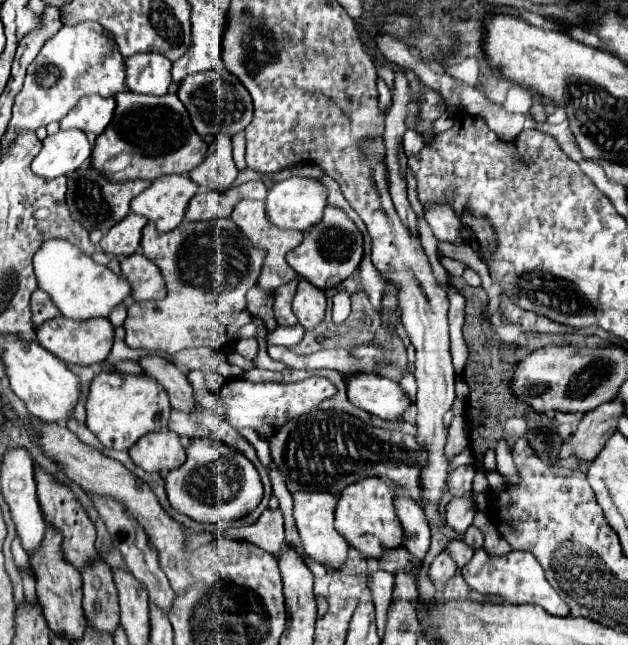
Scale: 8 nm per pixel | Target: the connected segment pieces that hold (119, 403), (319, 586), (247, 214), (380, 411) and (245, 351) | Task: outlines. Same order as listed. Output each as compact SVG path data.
M100 372L92 382L86 398L86 426L98 436L104 448L128 450L140 436L166 430L170 416L168 392L146 374Z
M326 566L326 568L328 571L327 575L324 578L314 580L314 594L317 597L326 596L326 593L329 590L330 582L332 582L332 580L334 578L335 571L330 570L330 568L328 568L328 566Z
M240 200L236 206L234 206L234 212L232 212L232 220L234 224L250 238L250 242L264 250L266 252L266 258L264 258L264 264L262 264L262 270L260 270L260 276L256 280L256 286L268 294L274 294L276 288L292 282L292 280L298 280L300 276L288 266L286 262L286 254L290 250L294 250L300 242L302 242L302 232L284 232L280 228L276 228L274 224L270 224L270 220L266 218L266 212L264 212L264 200Z
M350 374L346 376L348 400L384 420L394 420L404 414L408 398L402 388L384 376L376 374Z
M256 338L238 340L238 344L236 344L236 352L238 352L238 354L242 354L244 358L252 360L252 358L256 356L256 352L258 352L258 340L256 340Z

